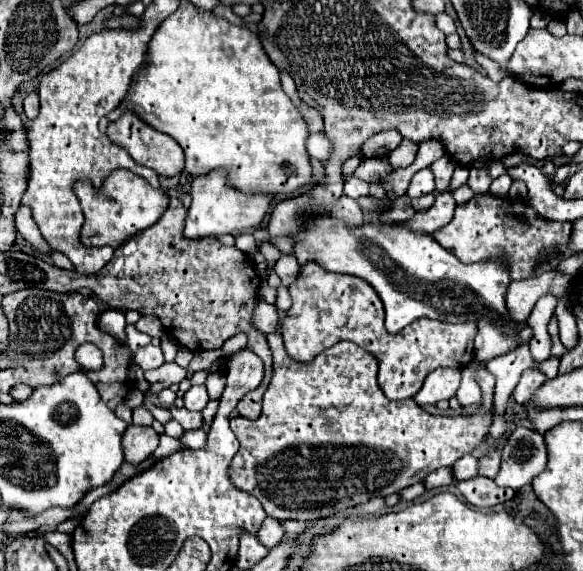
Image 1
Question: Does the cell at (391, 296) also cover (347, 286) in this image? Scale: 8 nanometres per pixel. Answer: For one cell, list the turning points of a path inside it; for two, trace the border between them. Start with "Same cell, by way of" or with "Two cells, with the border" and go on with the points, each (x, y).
Two cells, with the border (316, 263), (327, 271), (352, 275), (369, 283), (379, 294), (383, 302), (385, 329), (391, 335), (396, 335), (417, 319), (425, 318)

